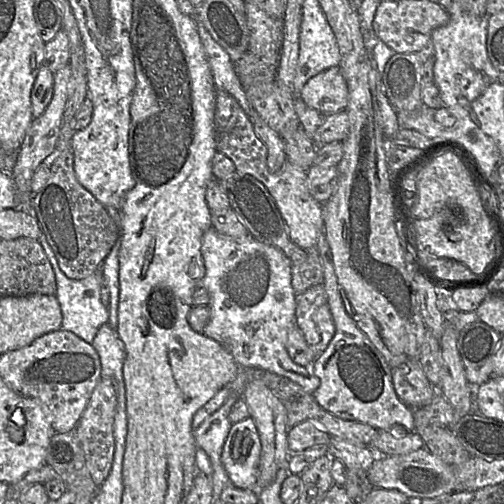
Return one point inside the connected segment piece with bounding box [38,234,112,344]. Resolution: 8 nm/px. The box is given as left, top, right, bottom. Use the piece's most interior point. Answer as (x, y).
(83, 313)

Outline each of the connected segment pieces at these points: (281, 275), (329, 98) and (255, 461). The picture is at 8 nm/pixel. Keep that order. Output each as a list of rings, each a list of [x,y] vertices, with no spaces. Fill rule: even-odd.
[[[209,228],[202,237],[202,258],[205,266],[205,275],[200,282],[200,287],[205,288],[210,296],[208,306],[211,310],[210,320],[204,327],[204,334],[217,341],[224,349],[231,353],[239,366],[260,368],[277,375],[285,376],[299,384],[306,392],[313,393],[320,385],[320,379],[312,372],[310,367],[304,367],[295,363],[289,356],[285,343],[288,327],[295,322],[296,293],[292,287],[292,263],[290,259],[278,248],[265,244],[248,235],[243,237],[230,237],[219,233],[215,228]]]
[[[339,65],[308,79],[300,92],[300,98],[324,115],[344,111],[348,105],[349,92]]]
[[[249,416],[232,424],[221,461],[234,486],[257,489],[260,453],[261,443],[254,420]]]

